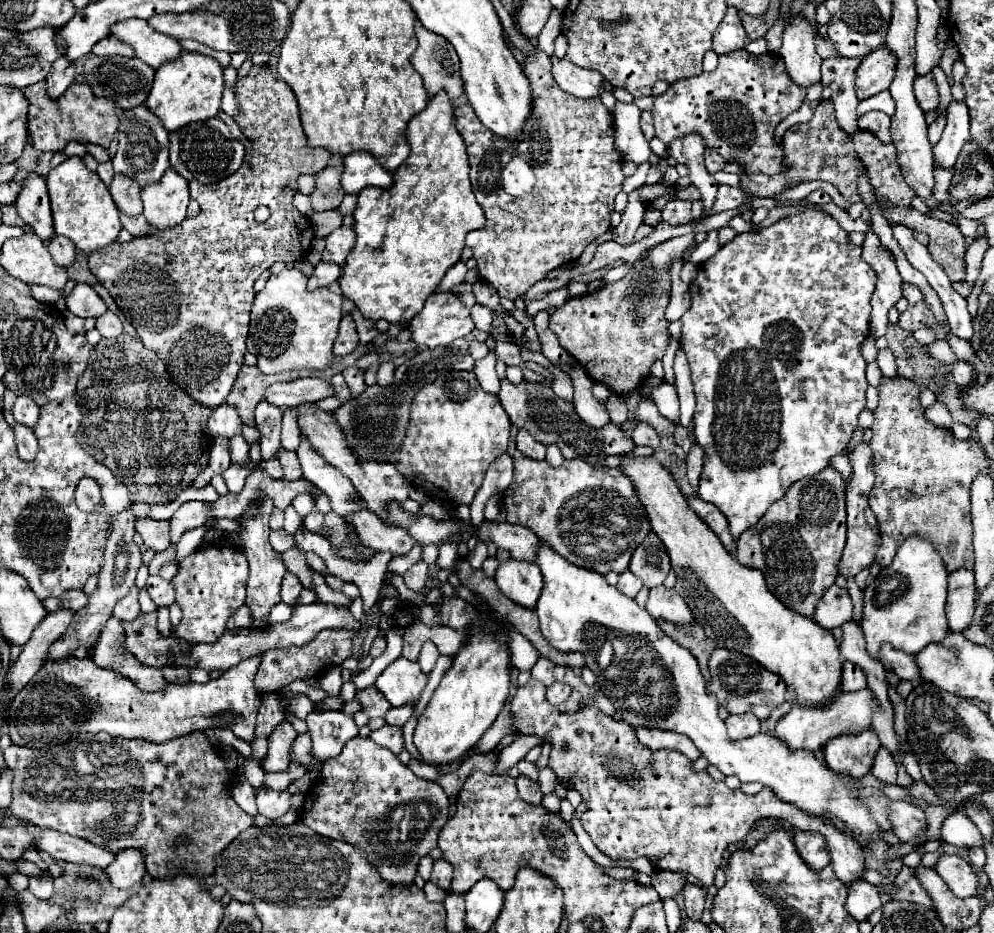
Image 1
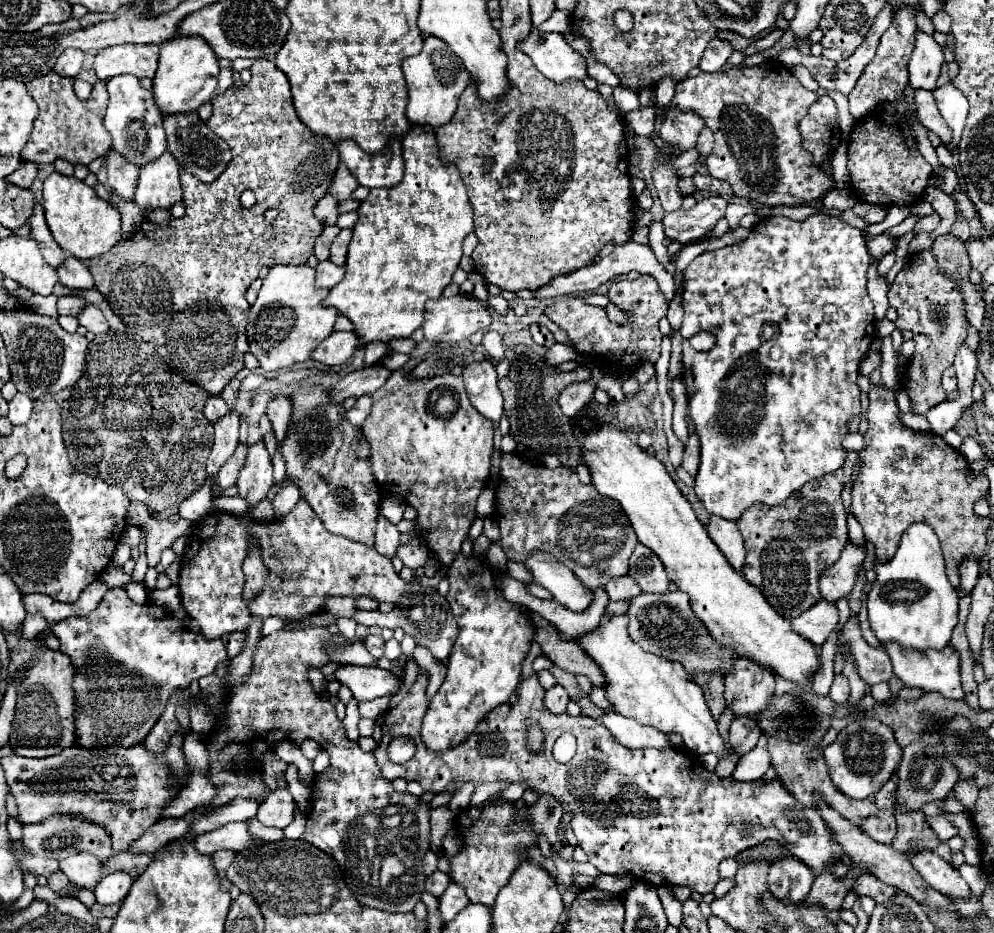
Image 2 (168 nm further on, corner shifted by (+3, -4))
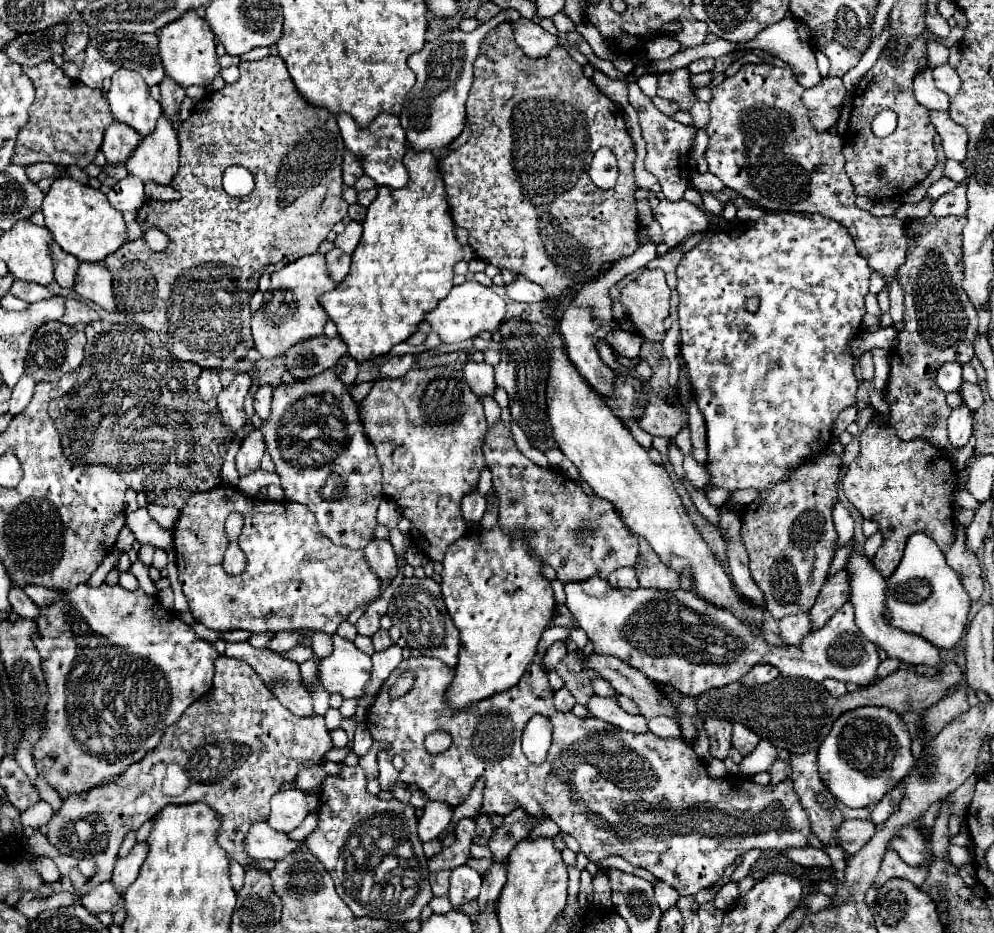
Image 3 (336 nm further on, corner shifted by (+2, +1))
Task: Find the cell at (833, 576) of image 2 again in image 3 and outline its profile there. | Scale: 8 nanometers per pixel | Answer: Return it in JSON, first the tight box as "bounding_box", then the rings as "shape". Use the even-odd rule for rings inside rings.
{"bounding_box":[810,571,850,631],"shape":[[[838,571],[834,577],[826,579],[822,591],[820,591],[820,599],[816,599],[816,603],[812,605],[810,619],[812,619],[812,631],[818,631],[820,627],[824,627],[824,623],[848,601],[850,595],[850,587],[848,587],[848,575],[846,571]]]}

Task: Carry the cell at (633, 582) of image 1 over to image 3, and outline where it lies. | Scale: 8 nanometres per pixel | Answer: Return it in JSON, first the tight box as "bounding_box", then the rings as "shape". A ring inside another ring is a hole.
{"bounding_box":[608,567,638,589],"shape":[[[630,567],[624,569],[616,569],[610,577],[608,583],[616,589],[636,589],[638,587],[638,579],[636,579],[636,571]]]}

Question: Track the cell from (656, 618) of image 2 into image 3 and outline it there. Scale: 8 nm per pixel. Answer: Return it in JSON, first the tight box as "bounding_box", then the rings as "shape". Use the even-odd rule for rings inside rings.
{"bounding_box":[566,577,880,695],"shape":[[[592,577],[582,583],[566,583],[566,607],[572,611],[574,619],[586,631],[588,639],[594,643],[594,653],[612,655],[628,663],[630,667],[642,671],[656,685],[676,687],[684,695],[700,695],[712,687],[726,687],[728,683],[740,681],[754,665],[768,663],[780,671],[784,677],[802,677],[816,683],[824,679],[836,679],[844,683],[856,683],[860,687],[870,685],[876,679],[876,669],[880,665],[878,647],[864,639],[854,623],[854,609],[846,603],[820,631],[810,633],[800,641],[800,645],[776,647],[768,645],[764,637],[754,633],[748,623],[732,615],[724,607],[714,607],[694,591],[660,591],[660,589],[614,589],[608,581]]]}

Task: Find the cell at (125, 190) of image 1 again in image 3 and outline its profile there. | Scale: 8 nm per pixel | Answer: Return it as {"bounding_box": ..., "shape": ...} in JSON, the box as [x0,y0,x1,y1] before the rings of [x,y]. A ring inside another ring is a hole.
{"bounding_box":[102,123,140,165],"shape":[[[112,123],[106,133],[104,133],[104,141],[102,141],[102,151],[106,155],[106,159],[112,165],[124,163],[128,161],[128,157],[132,155],[134,147],[138,147],[140,143],[140,135],[138,131],[132,131],[132,127],[124,125],[124,123]]]}

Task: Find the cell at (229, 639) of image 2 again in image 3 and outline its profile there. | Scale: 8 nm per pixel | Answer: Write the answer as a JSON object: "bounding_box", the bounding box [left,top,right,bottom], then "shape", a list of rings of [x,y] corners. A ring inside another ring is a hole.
{"bounding_box":[226,641,314,717],"shape":[[[240,641],[240,643],[228,643],[226,645],[226,655],[228,657],[236,657],[236,659],[242,659],[246,661],[252,669],[258,671],[258,675],[264,679],[264,683],[270,683],[270,689],[274,691],[274,697],[286,707],[290,709],[294,715],[298,717],[308,717],[308,715],[314,715],[314,709],[312,709],[312,699],[308,695],[308,691],[304,689],[302,685],[302,677],[300,677],[300,669],[294,661],[288,661],[288,659],[282,659],[278,653],[272,653],[270,649],[256,649],[252,647],[250,643],[246,641]]]}

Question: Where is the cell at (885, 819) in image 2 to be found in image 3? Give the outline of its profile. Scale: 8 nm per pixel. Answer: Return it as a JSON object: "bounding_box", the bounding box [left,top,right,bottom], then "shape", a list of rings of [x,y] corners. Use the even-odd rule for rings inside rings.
{"bounding_box":[836,821,876,855],"shape":[[[844,821],[838,829],[836,829],[836,837],[838,837],[838,847],[842,847],[848,855],[854,855],[856,851],[860,851],[876,833],[876,825],[872,821]]]}

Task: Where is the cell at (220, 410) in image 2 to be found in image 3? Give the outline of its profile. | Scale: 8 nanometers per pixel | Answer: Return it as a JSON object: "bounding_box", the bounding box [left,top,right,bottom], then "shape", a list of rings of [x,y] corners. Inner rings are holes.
{"bounding_box":[198,369,222,399],"shape":[[[202,369],[198,379],[198,393],[202,399],[216,399],[222,393],[222,383],[218,379],[218,371]]]}

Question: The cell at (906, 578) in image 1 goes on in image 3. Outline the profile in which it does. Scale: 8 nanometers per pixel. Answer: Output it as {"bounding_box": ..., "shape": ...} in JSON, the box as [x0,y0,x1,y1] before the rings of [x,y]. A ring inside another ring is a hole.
{"bounding_box":[886,533,970,649],"shape":[[[914,533],[908,539],[904,557],[886,583],[886,613],[890,617],[890,625],[906,633],[920,635],[938,649],[954,649],[960,643],[968,621],[970,599],[956,571],[946,563],[944,553],[928,535]]]}

